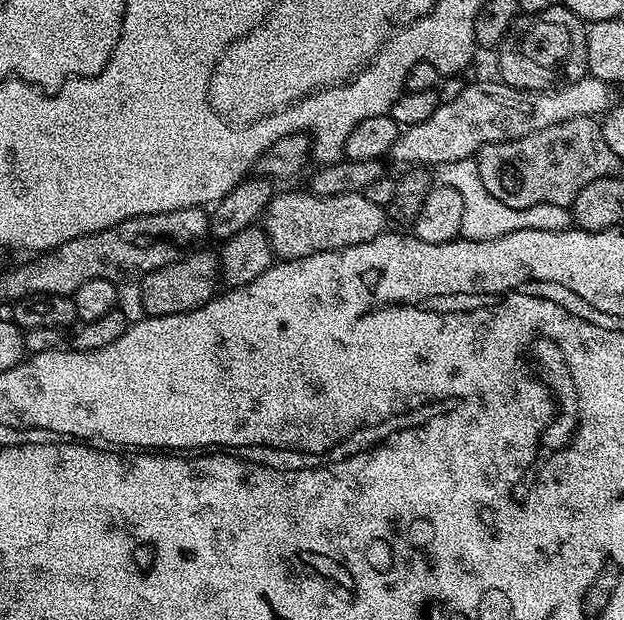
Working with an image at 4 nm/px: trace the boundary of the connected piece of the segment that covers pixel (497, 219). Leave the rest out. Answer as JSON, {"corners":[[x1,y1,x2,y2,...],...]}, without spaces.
{"corners":[[473,157,464,160,437,163,434,170,439,185,454,188,464,197,464,213,460,236,469,242,487,242,500,236,515,234,518,231,562,231,572,224,571,211,556,204,538,204,531,208,509,208,497,200,480,180,479,166]]}

